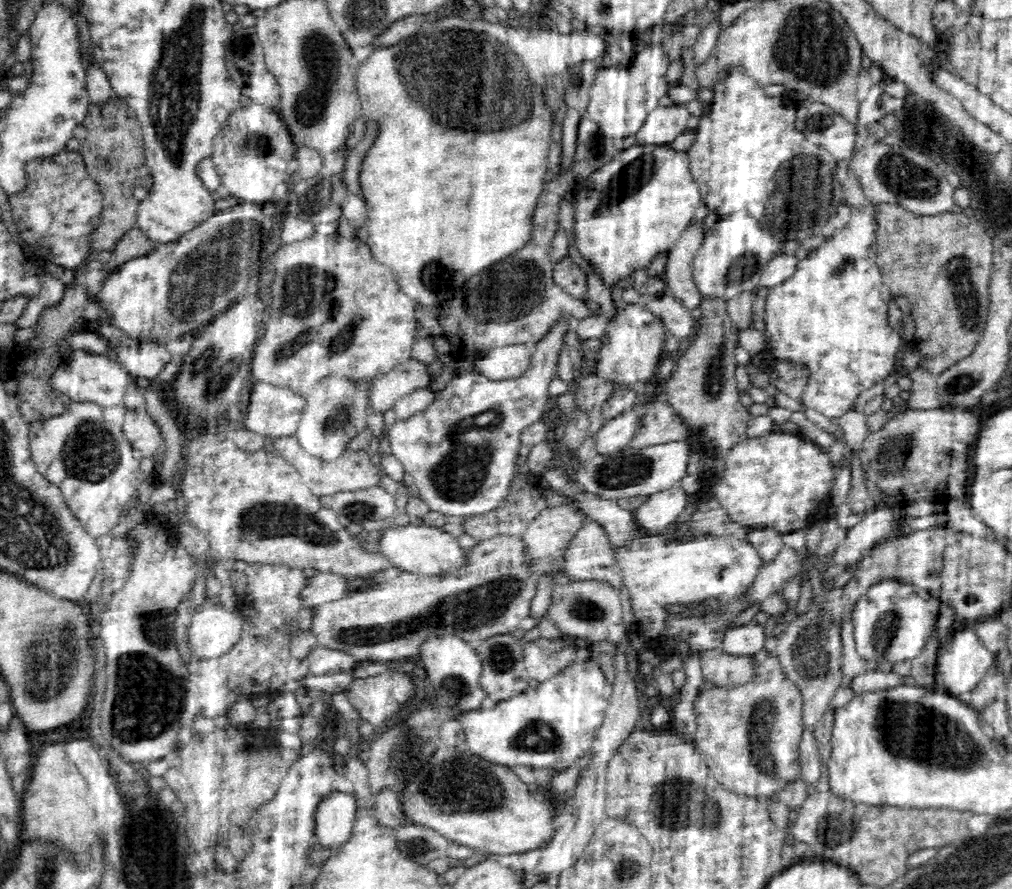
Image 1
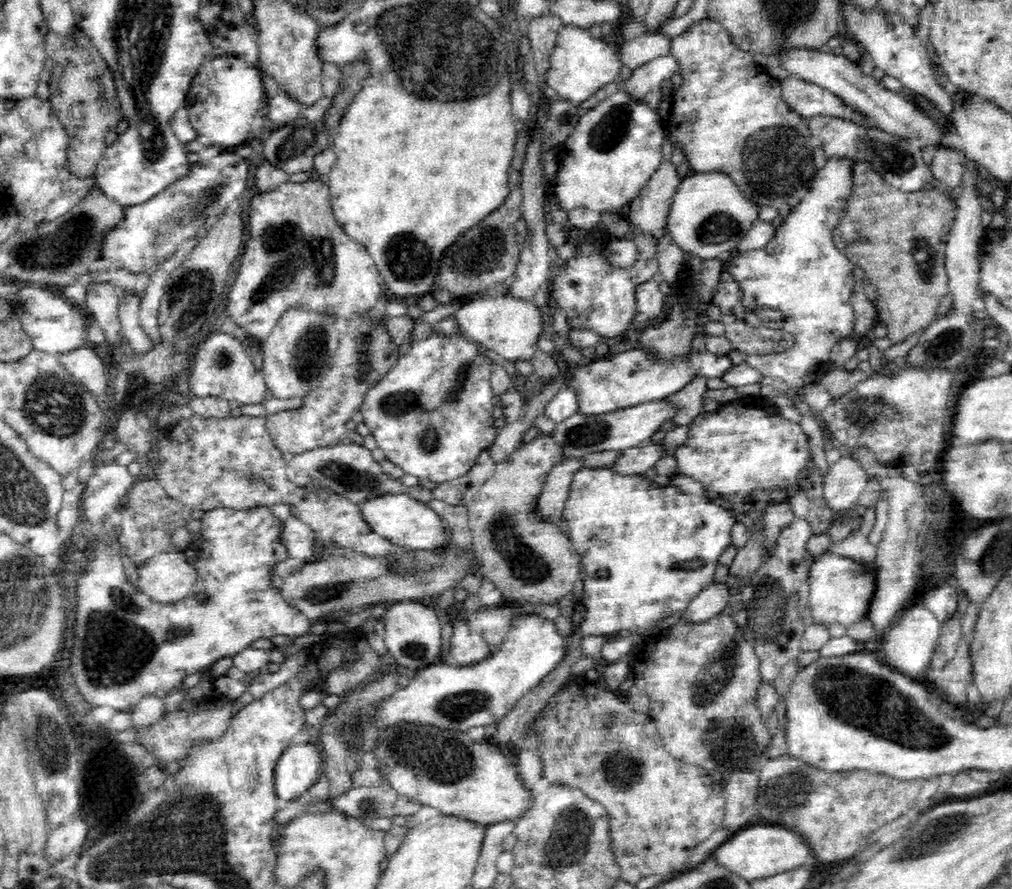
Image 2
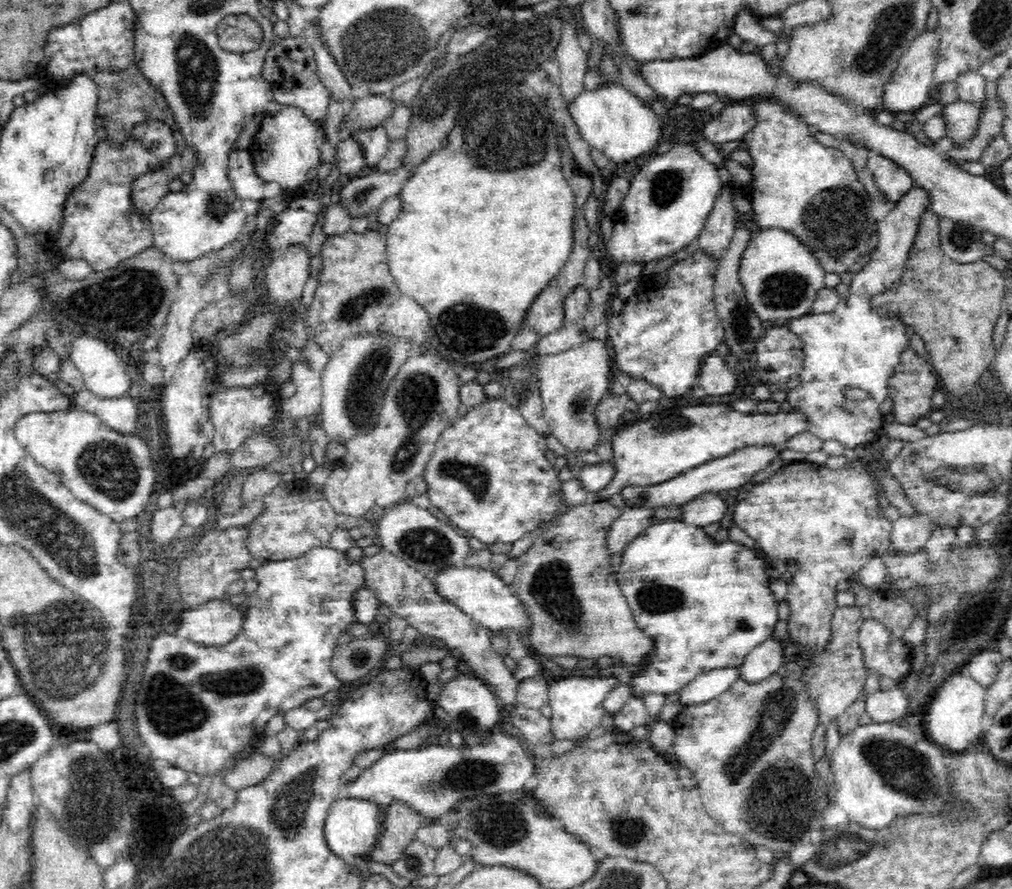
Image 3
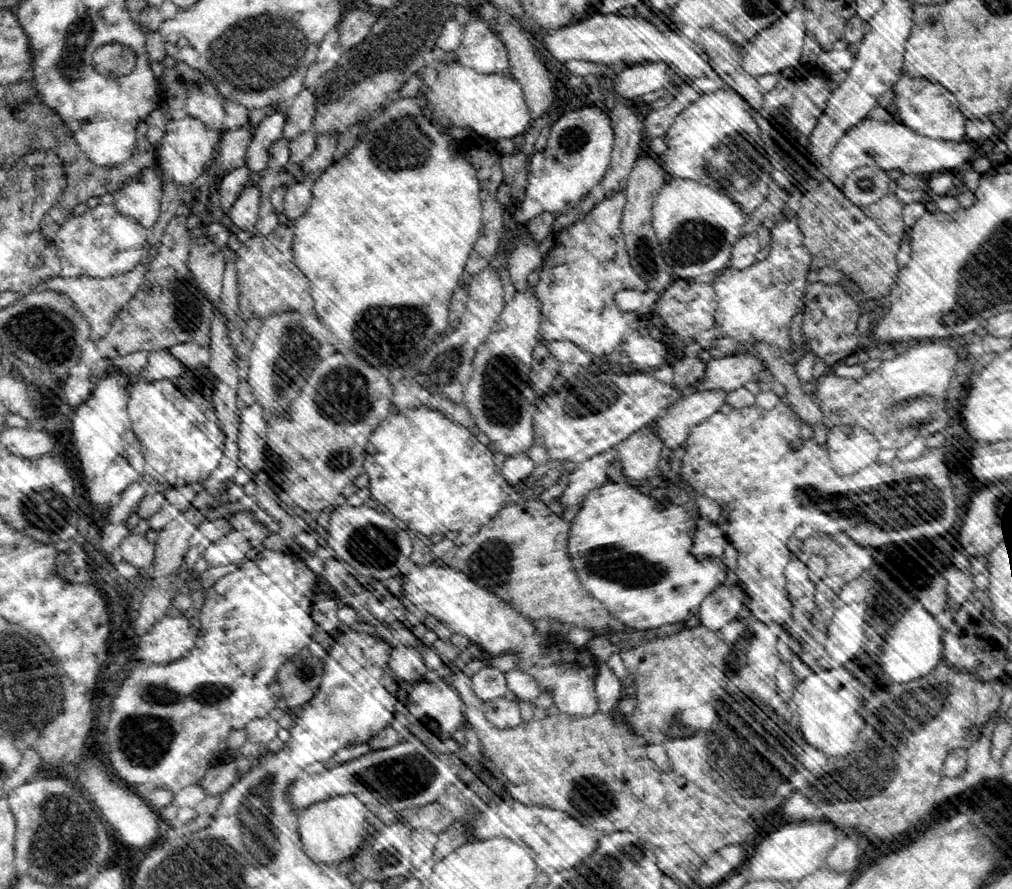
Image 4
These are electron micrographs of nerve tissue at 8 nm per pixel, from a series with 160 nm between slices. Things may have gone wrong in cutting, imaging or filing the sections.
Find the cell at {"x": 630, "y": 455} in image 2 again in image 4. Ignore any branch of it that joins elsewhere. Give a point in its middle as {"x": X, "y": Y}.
{"x": 639, "y": 455}

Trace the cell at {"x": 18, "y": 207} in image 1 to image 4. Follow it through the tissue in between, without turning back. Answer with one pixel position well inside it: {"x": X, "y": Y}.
{"x": 12, "y": 255}

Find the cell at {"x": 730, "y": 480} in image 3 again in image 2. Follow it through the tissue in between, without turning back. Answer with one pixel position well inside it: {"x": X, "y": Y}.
{"x": 580, "y": 434}

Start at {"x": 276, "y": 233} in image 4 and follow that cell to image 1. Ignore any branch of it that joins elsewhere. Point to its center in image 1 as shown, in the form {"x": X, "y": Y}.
{"x": 334, "y": 310}

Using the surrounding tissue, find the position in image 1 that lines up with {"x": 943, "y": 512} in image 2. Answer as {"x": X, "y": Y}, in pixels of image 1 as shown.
{"x": 989, "y": 533}

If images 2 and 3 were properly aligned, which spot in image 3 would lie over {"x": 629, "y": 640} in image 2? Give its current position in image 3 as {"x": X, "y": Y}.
{"x": 672, "y": 707}

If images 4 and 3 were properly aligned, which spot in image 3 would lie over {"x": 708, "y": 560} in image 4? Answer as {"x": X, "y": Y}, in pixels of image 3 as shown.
{"x": 768, "y": 599}

